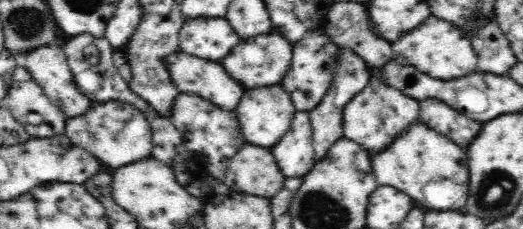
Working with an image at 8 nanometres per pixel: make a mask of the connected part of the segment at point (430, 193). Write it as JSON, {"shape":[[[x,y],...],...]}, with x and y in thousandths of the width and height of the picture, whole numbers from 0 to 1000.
{"shape":[[[795,533],[788,559],[776,559],[776,576],[753,603],[753,620],[730,664],[704,664],[711,755],[723,808],[748,812],[780,847],[788,869],[799,873],[799,904],[813,917],[872,917],[891,891],[897,838],[893,655],[818,559],[815,541]]]}

